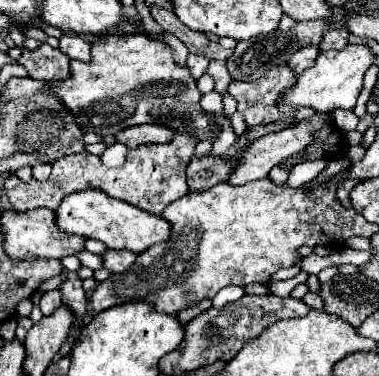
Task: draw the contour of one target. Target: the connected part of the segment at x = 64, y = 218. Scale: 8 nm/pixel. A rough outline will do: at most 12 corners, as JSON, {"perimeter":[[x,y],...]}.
{"perimeter":[[96,189],[66,195],[64,233],[142,253],[170,223]]}

